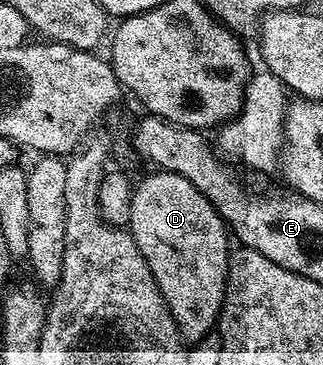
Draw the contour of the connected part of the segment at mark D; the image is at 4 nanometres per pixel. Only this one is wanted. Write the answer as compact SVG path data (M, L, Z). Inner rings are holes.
M160 169L152 172L141 184L137 183L132 188L131 213L127 224L127 230L133 236L139 253L147 261L155 281L159 285L161 295L169 306L173 319L181 331L181 338L186 344L192 345L205 338L216 328L217 321L221 317L221 306L225 300L225 282L229 272L229 257L231 246L231 235L221 215L207 201L187 177L179 177L179 173L162 171Z

